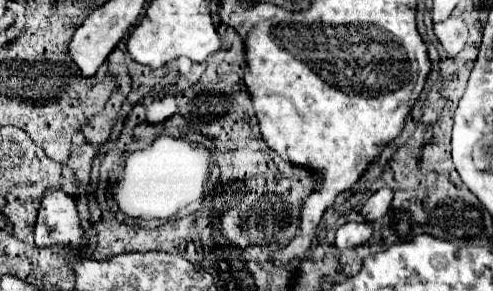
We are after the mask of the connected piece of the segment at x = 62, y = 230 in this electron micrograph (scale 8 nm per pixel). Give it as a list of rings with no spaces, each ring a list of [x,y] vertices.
[[[47,191],[37,223],[35,223],[35,245],[37,247],[49,247],[49,245],[65,245],[71,249],[85,247],[89,243],[89,237],[85,235],[81,223],[75,199],[67,195],[65,191]]]

